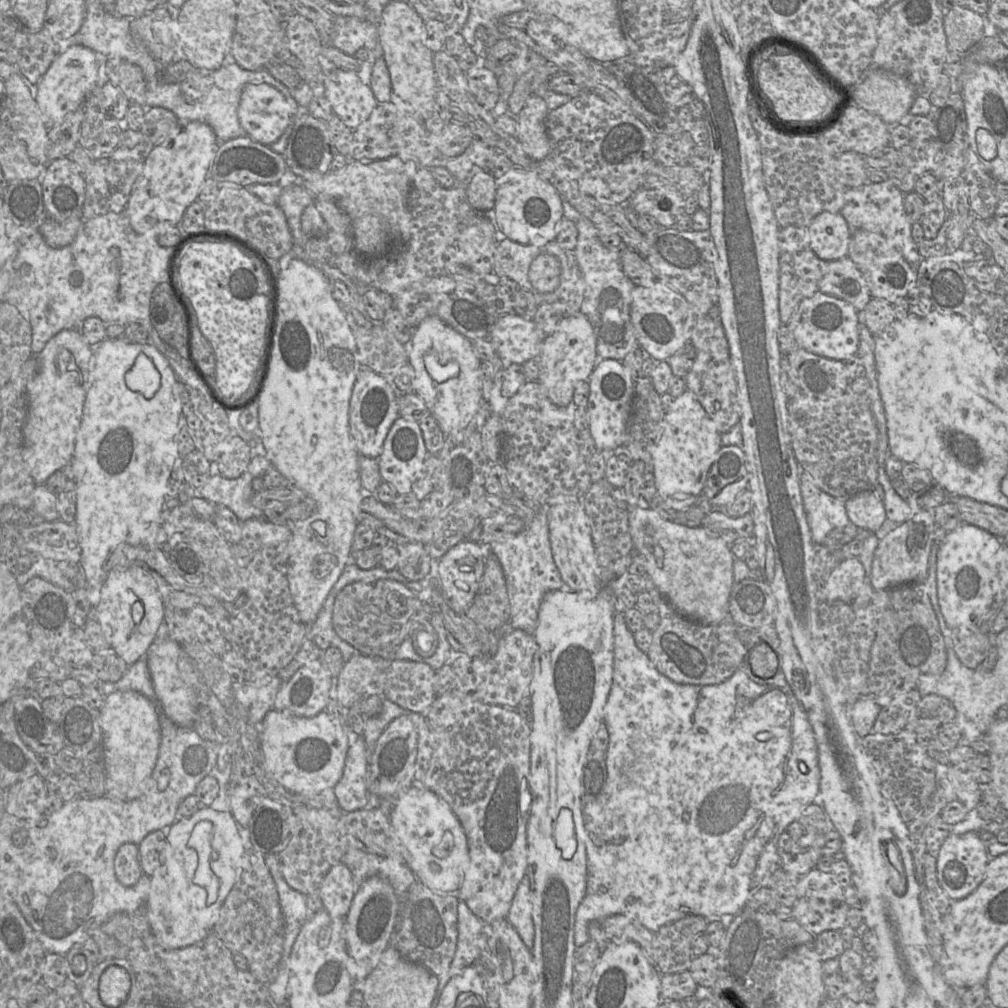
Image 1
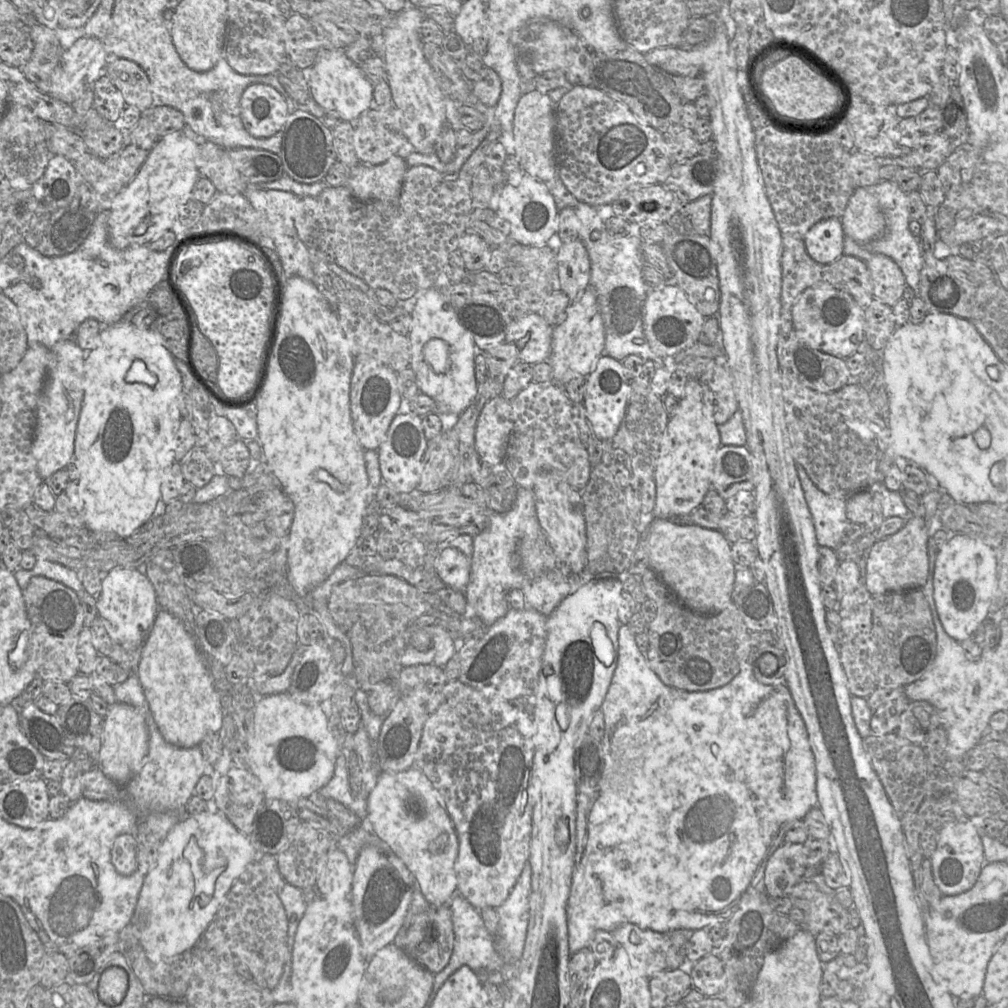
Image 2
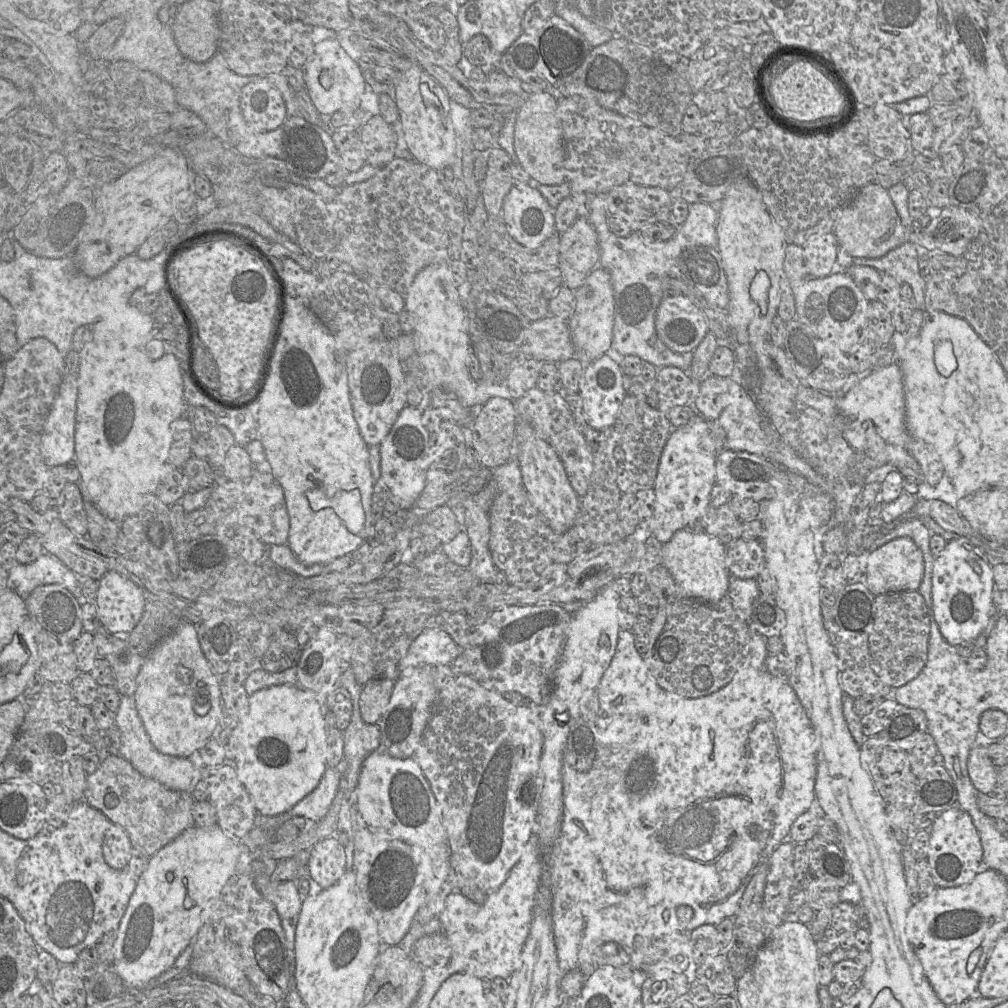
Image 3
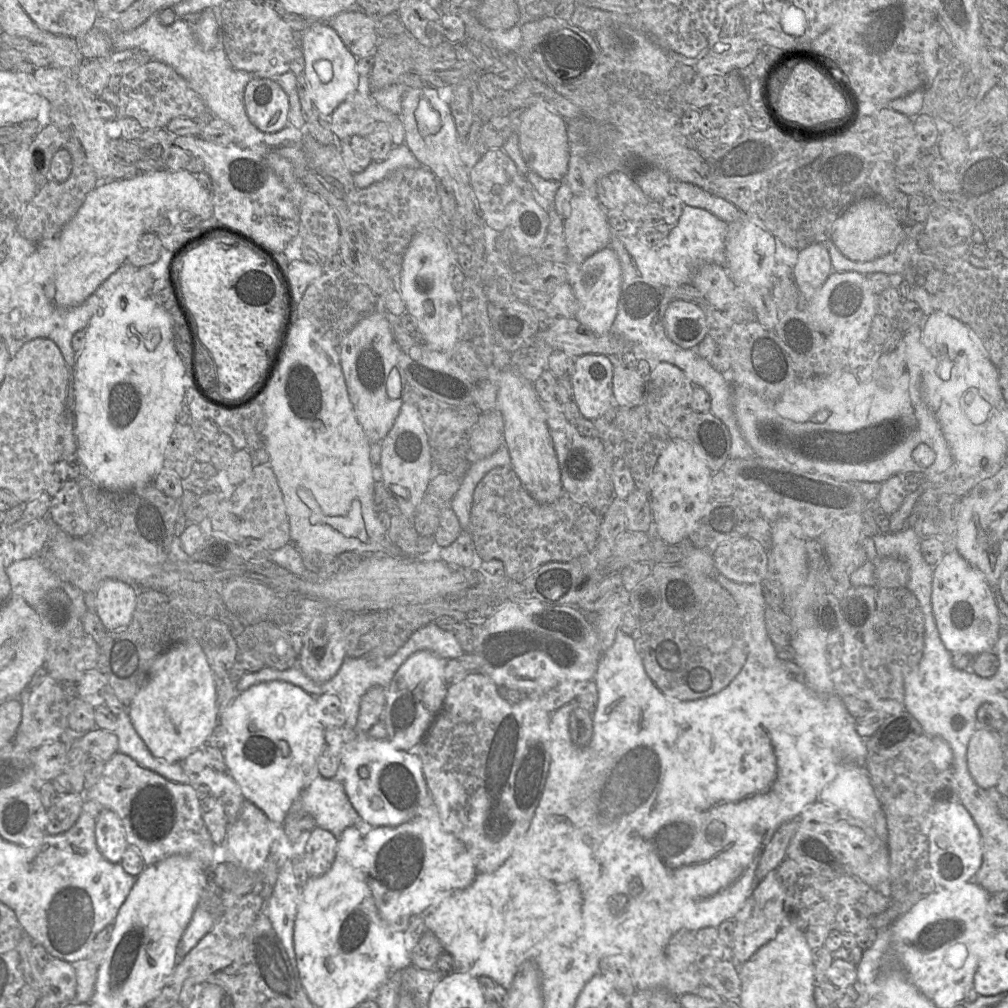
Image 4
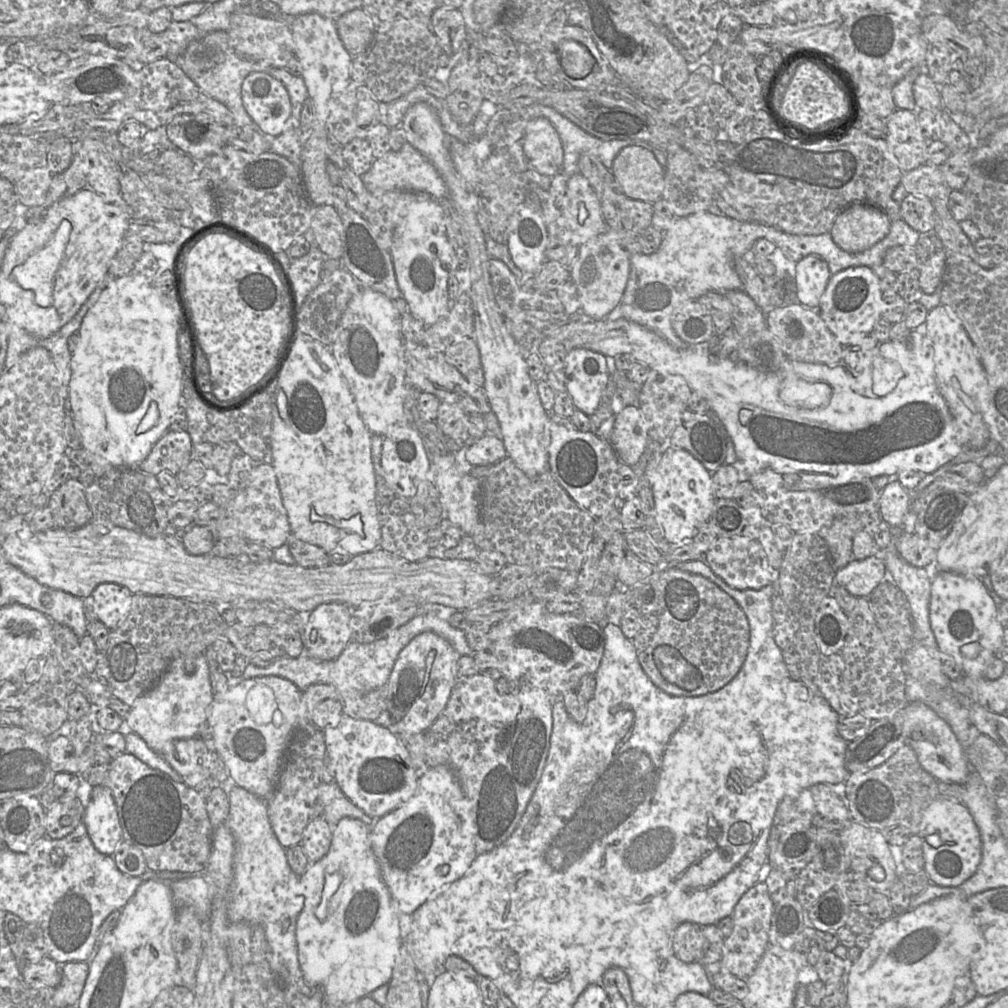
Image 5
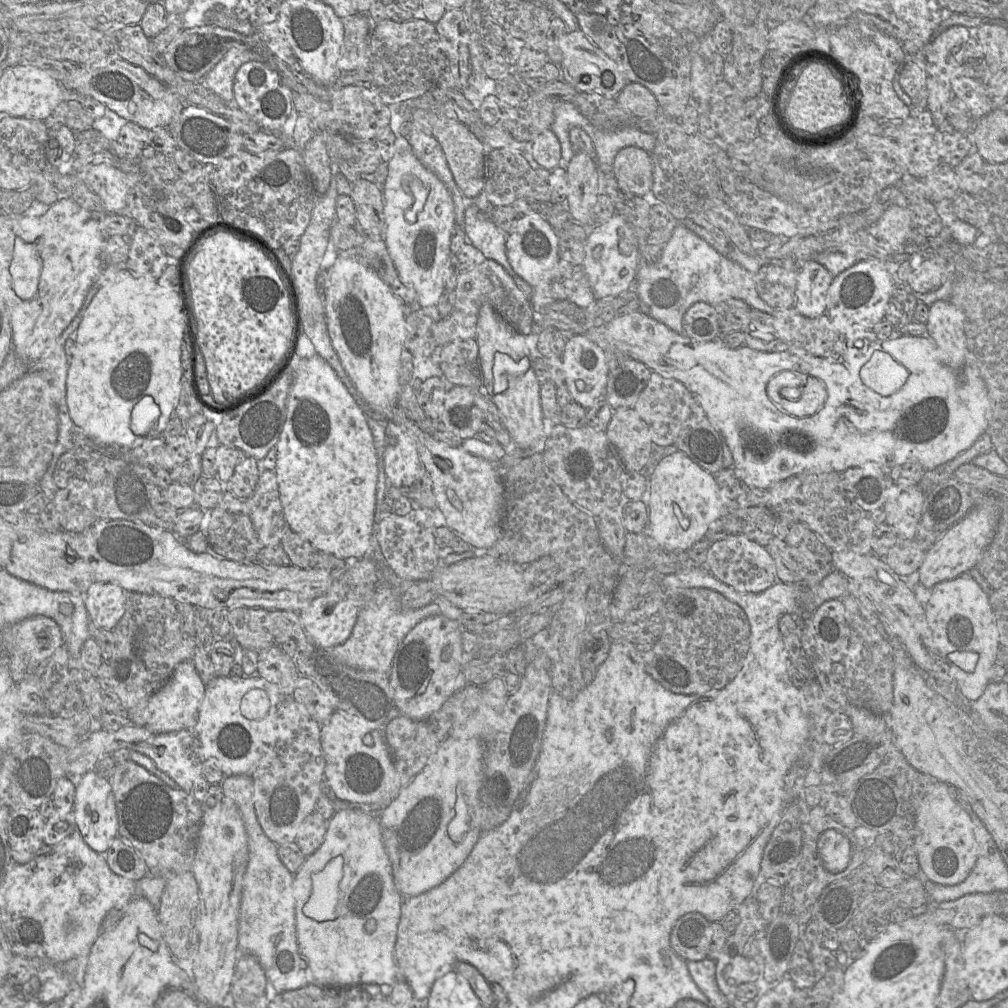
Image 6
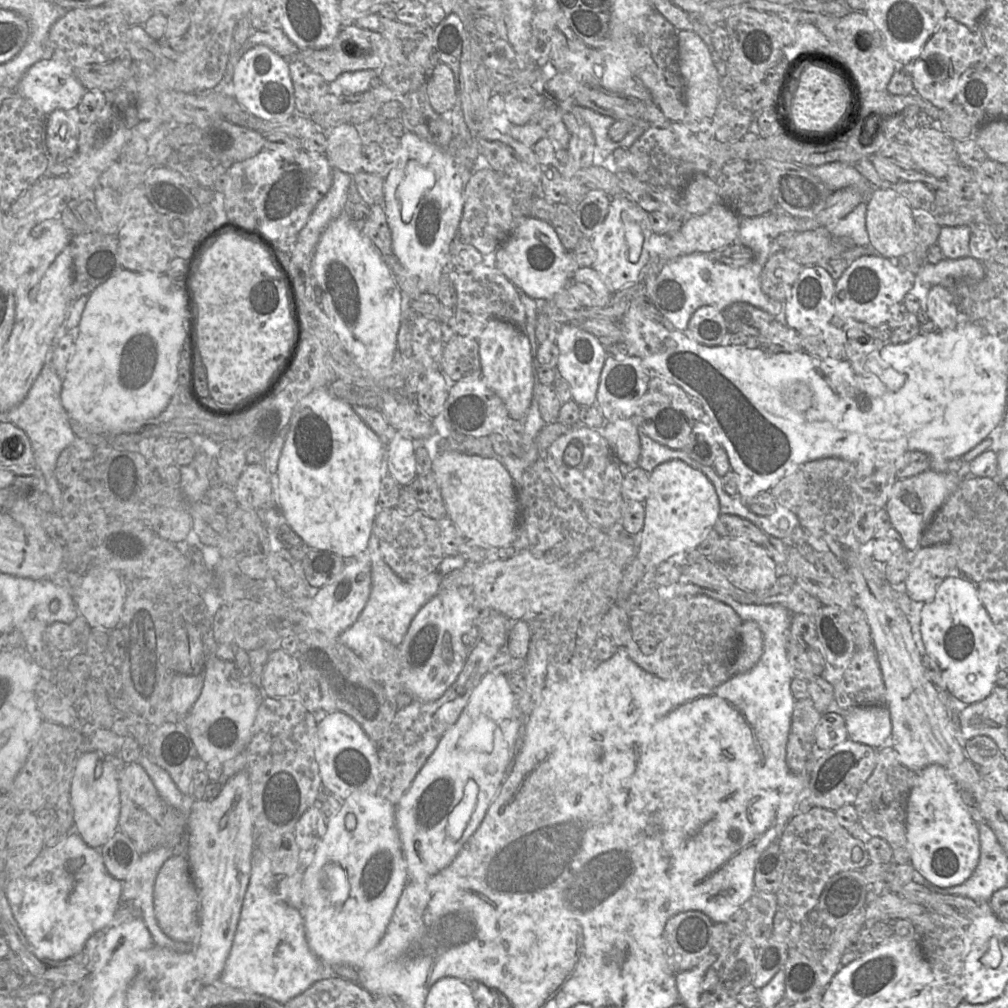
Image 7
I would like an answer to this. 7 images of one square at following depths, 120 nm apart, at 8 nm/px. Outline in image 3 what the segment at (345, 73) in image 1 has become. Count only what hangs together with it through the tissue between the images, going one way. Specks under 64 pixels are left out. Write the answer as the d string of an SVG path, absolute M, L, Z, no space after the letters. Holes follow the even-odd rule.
M326 38L317 42L304 71L306 89L322 116L330 116L337 111L359 109L366 81L358 62L348 55L337 38Z

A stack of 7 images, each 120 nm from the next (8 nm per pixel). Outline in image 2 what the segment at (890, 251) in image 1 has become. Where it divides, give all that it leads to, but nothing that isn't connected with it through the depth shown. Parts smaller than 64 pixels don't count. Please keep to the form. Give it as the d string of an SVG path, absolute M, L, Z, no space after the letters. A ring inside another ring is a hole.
M879 253L873 254L866 264L873 282L874 298L892 308L903 299L906 280L901 269L890 257Z

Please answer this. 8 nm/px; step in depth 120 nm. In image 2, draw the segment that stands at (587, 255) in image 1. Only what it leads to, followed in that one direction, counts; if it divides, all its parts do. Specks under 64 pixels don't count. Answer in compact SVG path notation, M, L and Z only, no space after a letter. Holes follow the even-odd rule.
M583 202L575 206L581 222L579 239L590 259L590 287L595 291L605 328L604 353L620 362L629 355L638 355L644 360L663 363L663 357L652 350L643 329L642 311L649 292L642 277L643 241L636 232L623 237L609 234L605 227L606 211L609 212L609 207L596 208Z

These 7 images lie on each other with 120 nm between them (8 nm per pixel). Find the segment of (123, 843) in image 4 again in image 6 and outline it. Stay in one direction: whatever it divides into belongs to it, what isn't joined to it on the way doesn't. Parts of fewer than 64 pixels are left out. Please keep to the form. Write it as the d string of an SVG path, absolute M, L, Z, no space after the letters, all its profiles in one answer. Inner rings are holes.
M94 770L83 774L76 785L74 815L76 830L87 845L97 853L104 854L114 838L118 836L118 812L111 784L106 777Z

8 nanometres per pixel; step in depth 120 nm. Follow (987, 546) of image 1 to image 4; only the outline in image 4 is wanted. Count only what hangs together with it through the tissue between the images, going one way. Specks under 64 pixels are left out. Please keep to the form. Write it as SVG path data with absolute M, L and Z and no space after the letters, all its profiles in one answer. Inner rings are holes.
M955 549L948 550L932 571L932 613L945 648L949 652L966 652L974 657L992 652L1000 635L1000 620L992 588L983 574Z

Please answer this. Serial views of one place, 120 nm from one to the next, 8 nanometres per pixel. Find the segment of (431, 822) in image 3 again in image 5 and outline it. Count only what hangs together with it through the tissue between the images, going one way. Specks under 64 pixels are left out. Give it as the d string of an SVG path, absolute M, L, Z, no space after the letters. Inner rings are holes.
M346 714L334 726L324 729L323 735L327 759L332 763L333 782L368 816L381 818L412 797L420 774L397 735L374 721Z

